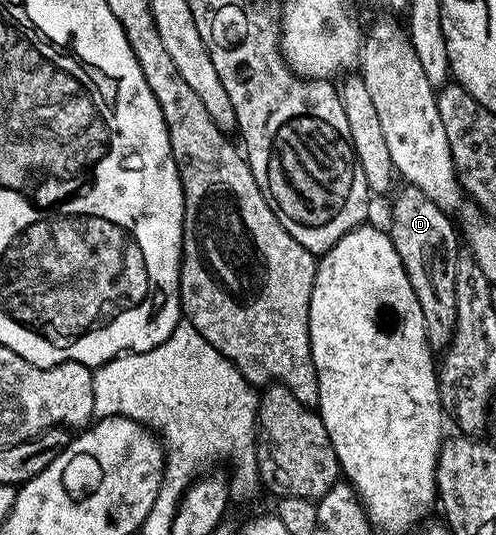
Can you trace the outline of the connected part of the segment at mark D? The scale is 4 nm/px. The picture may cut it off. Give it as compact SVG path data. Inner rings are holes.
M405 184L402 190L398 189L392 195L393 198L393 219L387 225L387 233L393 242L395 252L399 252L399 260L407 272L407 280L411 280L411 288L415 292L415 300L419 300L419 308L423 308L423 324L425 335L428 338L430 350L439 354L449 346L451 336L454 332L454 324L457 322L455 312L455 264L461 253L461 242L459 230L456 223L451 222L452 218L448 211L445 211L428 196L423 196L419 188Z

